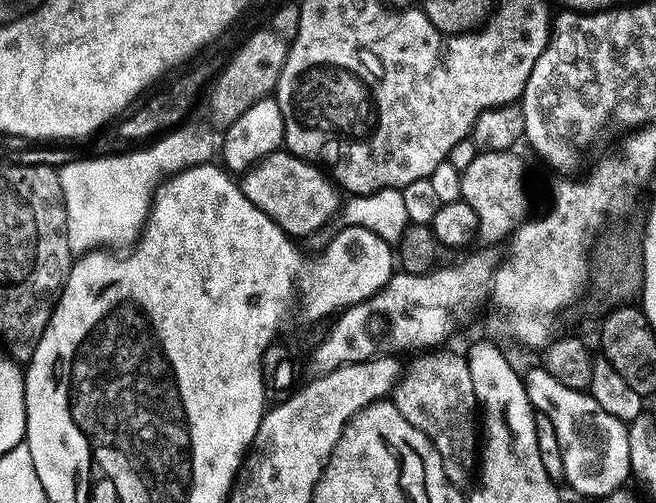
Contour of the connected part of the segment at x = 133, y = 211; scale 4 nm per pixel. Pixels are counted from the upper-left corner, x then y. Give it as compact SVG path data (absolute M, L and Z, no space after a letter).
M177 127L159 138L153 139L147 146L140 146L137 152L124 152L121 156L100 156L97 160L76 160L66 172L66 207L68 210L68 245L74 254L83 254L96 249L115 236L125 236L129 242L139 237L148 210L152 207L152 197L165 174L177 170L192 168L196 164L207 164L217 155L218 148L212 145L211 127L184 128Z

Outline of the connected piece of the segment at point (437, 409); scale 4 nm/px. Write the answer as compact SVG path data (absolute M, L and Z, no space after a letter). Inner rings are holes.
M426 354L400 378L394 389L394 403L413 426L427 434L436 452L444 459L444 467L453 470L478 456L478 403L468 361L460 356ZM475 414L475 418L472 415Z

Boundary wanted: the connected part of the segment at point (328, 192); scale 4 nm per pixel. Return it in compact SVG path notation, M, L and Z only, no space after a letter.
M277 150L263 156L253 168L243 173L242 187L246 198L250 198L258 210L265 212L280 229L293 238L308 236L326 227L332 215L335 212L337 215L342 208L342 192L331 175L287 150Z

